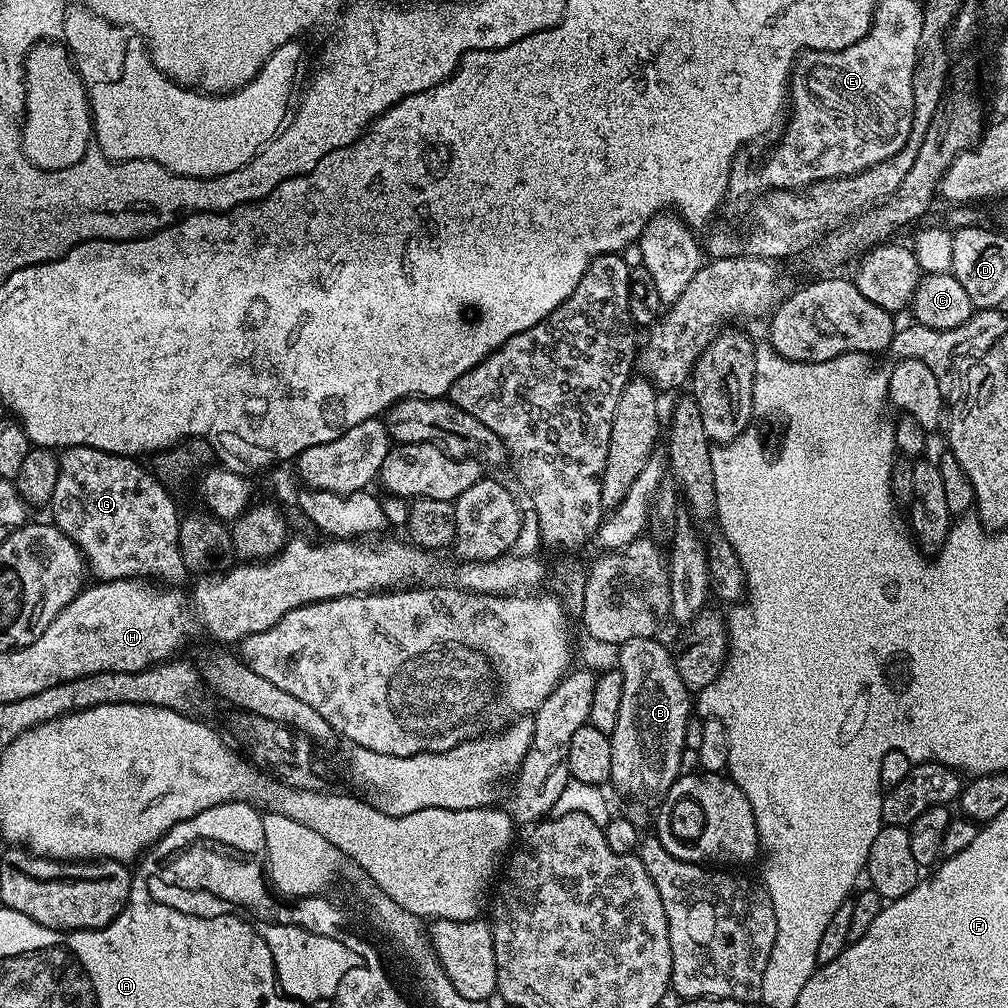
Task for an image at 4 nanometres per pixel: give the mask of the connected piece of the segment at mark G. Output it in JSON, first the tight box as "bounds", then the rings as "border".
{"bounds":[50,448,186,586],"border":[[[65,448],[58,459],[58,483],[52,495],[50,520],[66,538],[76,543],[87,571],[91,575],[93,572],[100,582],[151,578],[168,586],[179,585],[179,580],[186,575],[178,546],[182,516],[176,513],[176,504],[168,497],[165,485],[131,456],[116,456],[97,448]]]}

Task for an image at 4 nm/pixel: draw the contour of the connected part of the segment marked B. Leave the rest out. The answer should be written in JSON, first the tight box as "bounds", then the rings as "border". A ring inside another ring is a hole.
{"bounds":[610,636,690,801],"border":[[[647,636],[619,645],[622,702],[618,726],[610,733],[611,787],[628,796],[653,801],[664,797],[681,775],[680,759],[688,736],[688,708],[690,712],[690,693],[682,678],[678,678],[673,653],[669,649],[667,652],[658,641]]]}

